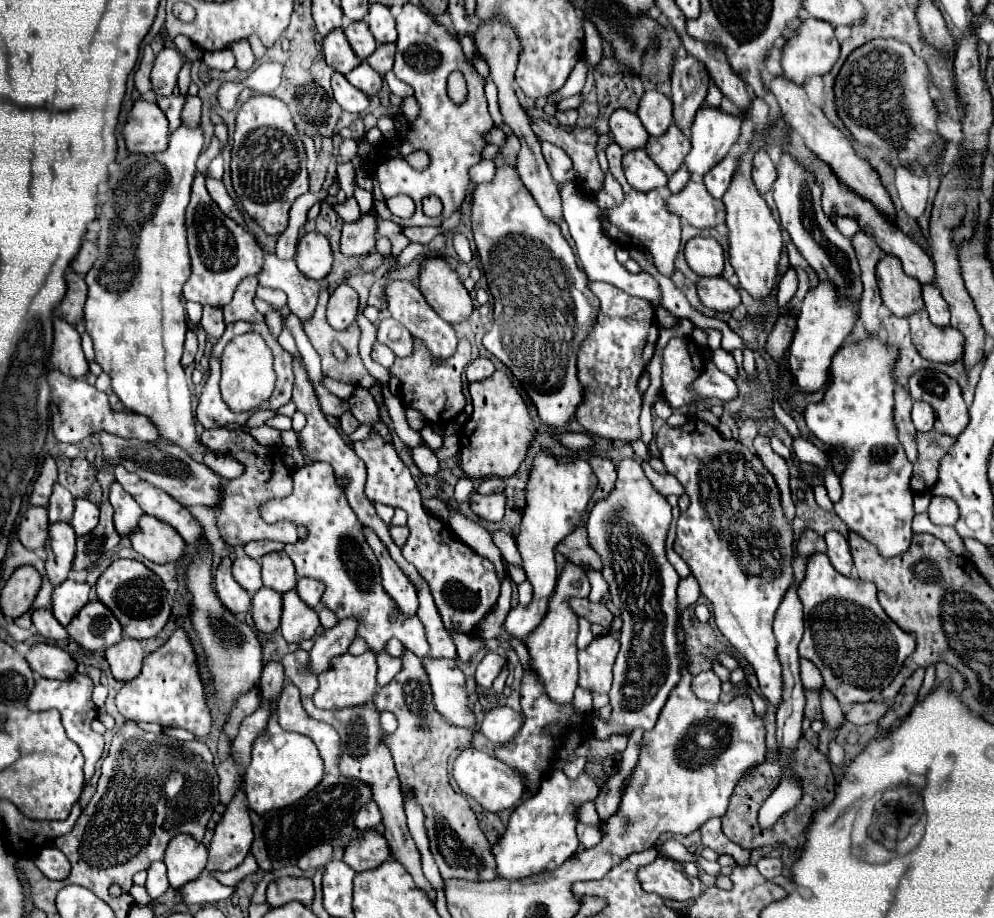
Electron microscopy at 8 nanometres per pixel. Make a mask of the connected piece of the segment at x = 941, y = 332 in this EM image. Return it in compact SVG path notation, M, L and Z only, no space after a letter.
M925 310L909 316L911 340L919 354L933 362L955 362L963 356L963 334L951 326L939 328L931 324Z

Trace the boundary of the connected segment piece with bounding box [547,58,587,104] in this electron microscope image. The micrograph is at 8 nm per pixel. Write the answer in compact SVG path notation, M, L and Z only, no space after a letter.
M581 58L581 60L579 60L579 66L571 72L569 80L565 82L565 86L563 86L559 92L553 92L553 96L549 96L547 100L559 104L563 98L571 98L571 96L579 94L581 88L583 88L583 84L585 84L585 76L587 76L587 66L585 66L585 62L583 62L583 58Z

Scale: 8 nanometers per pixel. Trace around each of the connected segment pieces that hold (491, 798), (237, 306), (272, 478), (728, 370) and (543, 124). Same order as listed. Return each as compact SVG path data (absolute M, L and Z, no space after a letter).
M467 748L459 754L459 758L453 764L453 778L455 778L455 782L457 782L457 786L461 788L463 794L471 796L485 810L493 813L510 809L521 798L521 794L525 792L523 778L515 770L511 770L507 764L503 764L497 758L483 754L475 748Z
M247 276L241 280L239 288L235 290L235 296L231 300L231 304L227 304L227 308L223 308L225 312L225 322L233 322L233 320L249 320L249 322L259 322L263 316L257 312L257 308L253 306L253 298L255 298L255 290L257 290L259 282L257 276Z
M223 428L217 430L205 430L201 434L203 444L219 454L229 454L233 460L237 460L239 464L245 466L243 474L239 478L233 480L225 480L219 504L215 506L215 514L217 514L217 528L221 538L231 544L231 546L245 546L251 540L277 540L283 544L293 544L297 542L297 528L291 522L277 522L277 524L267 524L263 522L261 514L259 514L259 504L263 504L269 498L281 498L281 496L289 496L291 494L291 468L285 462L285 456L281 452L281 448L265 448L259 446L249 434L245 432L227 432Z
M715 350L715 352L713 352L713 364L715 364L721 372L725 372L725 374L731 376L733 380L737 380L739 370L737 370L737 364L735 364L735 360L733 360L733 356L731 356L729 352Z
M543 118L531 120L531 128L539 140L549 140L561 146L575 164L575 184L581 192L591 196L603 182L603 170L597 162L595 142L597 134L591 128L567 128L559 124L551 124Z

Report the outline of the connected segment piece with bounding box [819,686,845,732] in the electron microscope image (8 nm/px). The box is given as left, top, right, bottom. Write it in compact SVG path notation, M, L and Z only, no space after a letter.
M823 686L821 692L821 710L823 710L823 722L829 730L837 732L843 728L845 724L845 718L843 718L843 710L841 710L841 704L835 700L835 696L831 696L831 692L827 692L827 688Z

